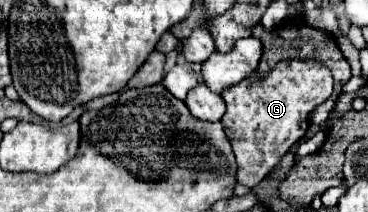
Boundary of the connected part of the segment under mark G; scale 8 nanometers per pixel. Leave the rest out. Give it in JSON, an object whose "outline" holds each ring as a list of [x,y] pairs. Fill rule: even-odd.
{"outline":[[[310,57],[284,59],[264,77],[252,73],[238,85],[222,91],[222,99],[226,101],[222,125],[238,161],[238,183],[256,187],[280,163],[286,151],[304,137],[312,111],[330,95],[330,69]]]}

